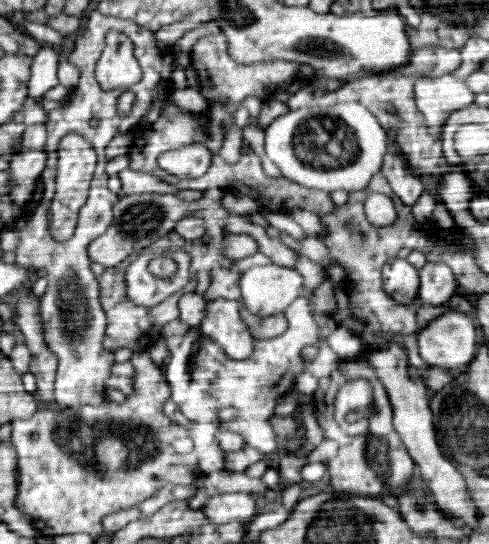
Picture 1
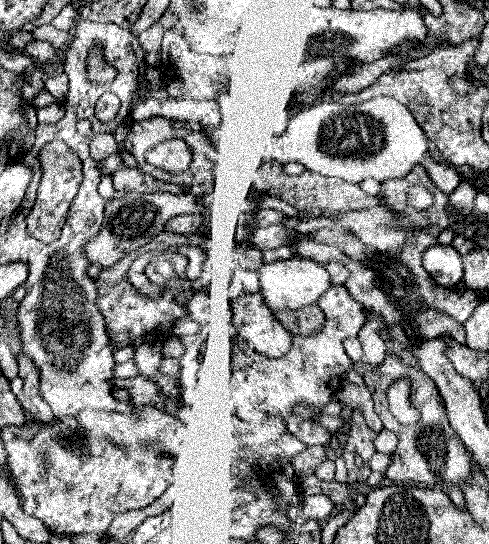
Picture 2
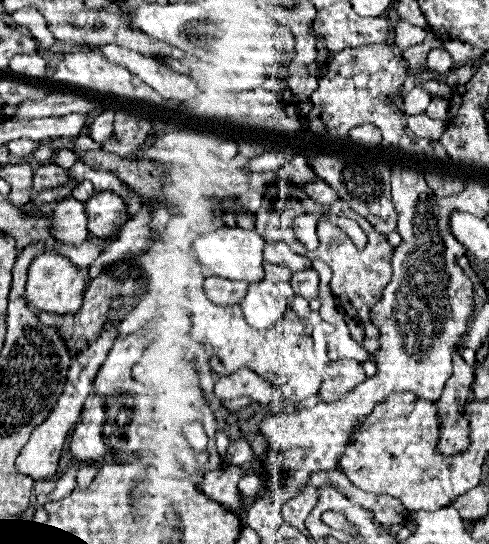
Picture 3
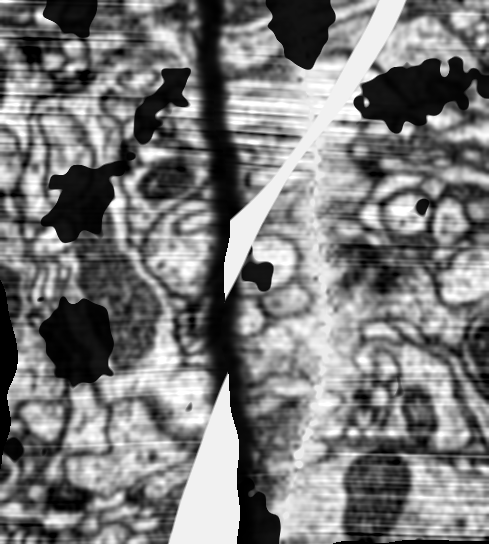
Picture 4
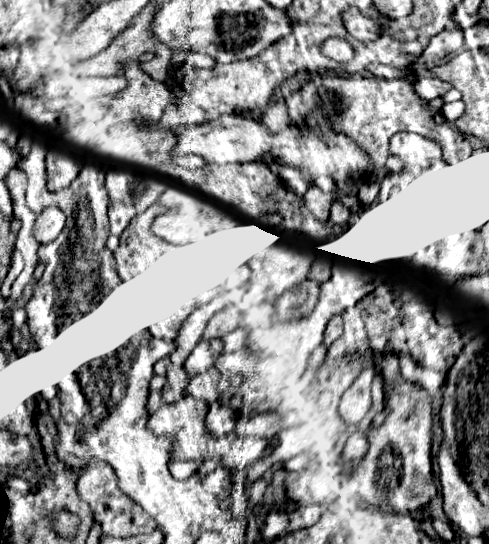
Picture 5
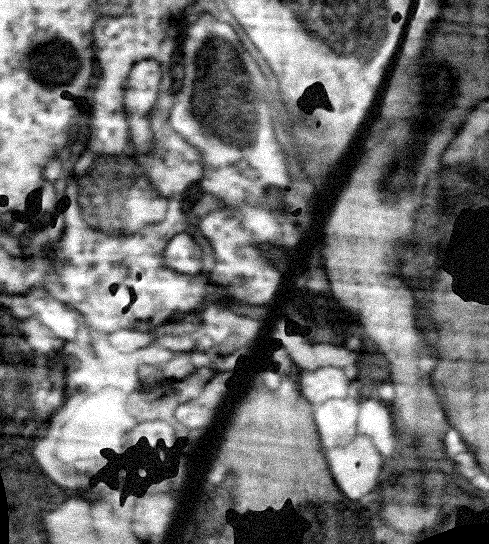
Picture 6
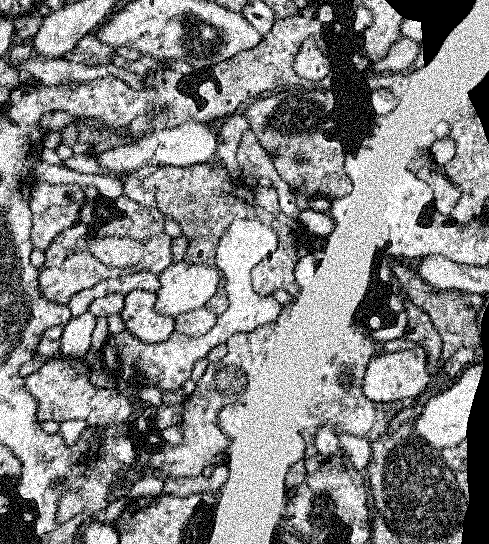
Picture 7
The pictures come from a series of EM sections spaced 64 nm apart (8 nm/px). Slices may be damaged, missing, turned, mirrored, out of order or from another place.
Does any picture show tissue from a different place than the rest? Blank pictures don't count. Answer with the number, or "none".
6

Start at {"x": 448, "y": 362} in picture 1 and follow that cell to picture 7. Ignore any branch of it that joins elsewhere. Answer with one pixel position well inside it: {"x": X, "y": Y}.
{"x": 392, "y": 377}

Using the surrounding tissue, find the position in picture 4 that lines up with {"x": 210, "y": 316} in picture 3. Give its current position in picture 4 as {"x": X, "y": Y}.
{"x": 311, "y": 325}

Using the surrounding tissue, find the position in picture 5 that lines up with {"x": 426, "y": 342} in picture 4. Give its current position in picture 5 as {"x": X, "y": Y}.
{"x": 415, "y": 368}

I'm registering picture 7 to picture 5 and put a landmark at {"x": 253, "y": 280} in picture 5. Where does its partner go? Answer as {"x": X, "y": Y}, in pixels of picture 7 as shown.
{"x": 161, "y": 291}

